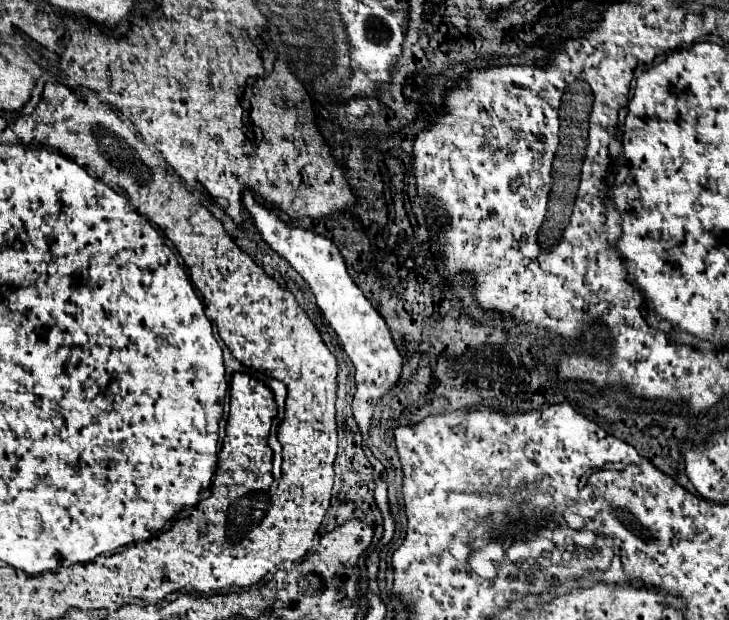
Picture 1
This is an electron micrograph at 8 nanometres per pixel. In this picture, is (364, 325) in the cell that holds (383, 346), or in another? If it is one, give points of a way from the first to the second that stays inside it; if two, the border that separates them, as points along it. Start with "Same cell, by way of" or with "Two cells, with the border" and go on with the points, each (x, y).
Same cell, by way of (371, 339)

